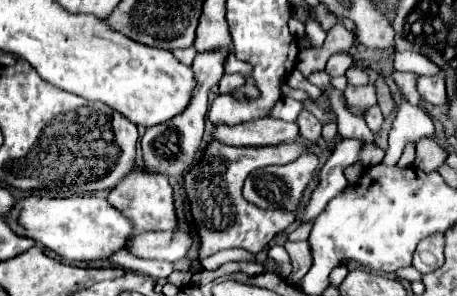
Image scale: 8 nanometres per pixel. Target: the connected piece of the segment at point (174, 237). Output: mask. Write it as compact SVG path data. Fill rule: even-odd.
M142 232L136 236L136 244L128 248L138 258L178 262L194 248L194 238L188 232Z

